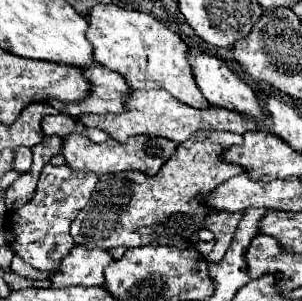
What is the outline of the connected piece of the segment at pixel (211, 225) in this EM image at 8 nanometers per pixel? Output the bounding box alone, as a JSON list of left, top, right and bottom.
[206,211,242,263]

